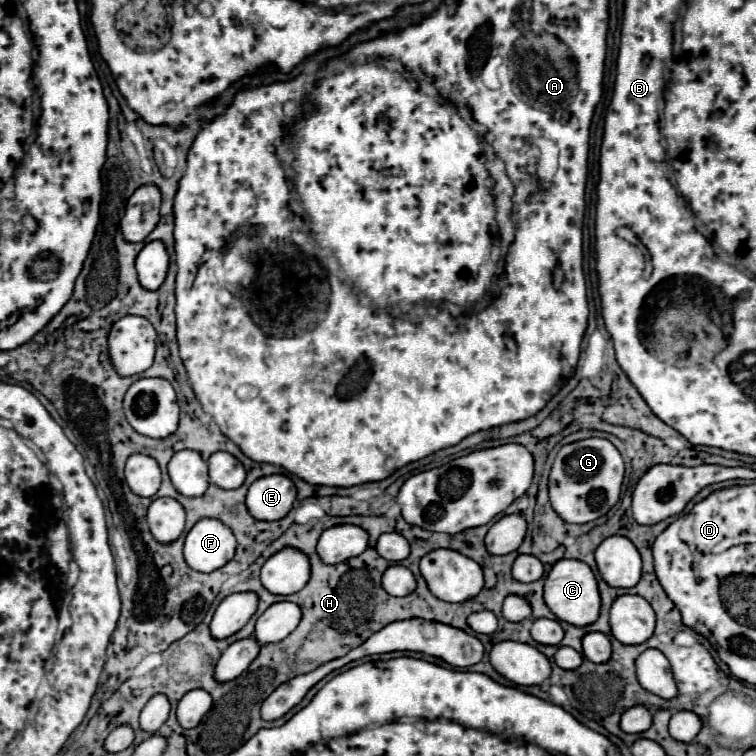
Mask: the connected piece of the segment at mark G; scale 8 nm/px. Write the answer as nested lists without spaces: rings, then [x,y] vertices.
[[[602,437],[564,445],[550,471],[550,503],[566,523],[590,523],[606,515],[620,499],[624,461],[618,449]]]

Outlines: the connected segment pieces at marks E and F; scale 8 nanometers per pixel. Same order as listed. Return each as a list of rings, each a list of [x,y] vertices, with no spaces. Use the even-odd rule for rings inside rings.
[[[268,475],[248,487],[246,507],[254,519],[278,521],[288,515],[296,501],[296,487],[286,475]]]
[[[200,519],[186,535],[184,559],[194,571],[212,573],[224,567],[236,551],[236,537],[218,519]]]

